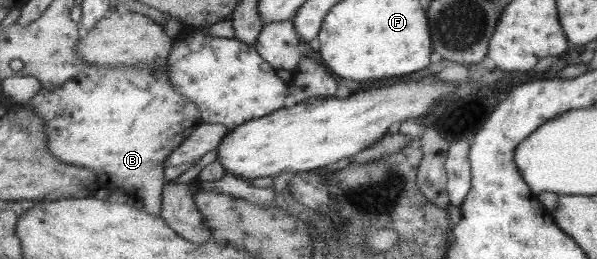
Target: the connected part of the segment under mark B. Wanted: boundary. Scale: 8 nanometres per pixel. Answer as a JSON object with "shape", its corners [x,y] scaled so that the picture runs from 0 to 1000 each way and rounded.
{"shape":[[[238,247],[188,263],[141,251],[111,320],[94,344],[65,344],[50,394],[28,417],[54,421],[75,467],[82,587],[97,622],[134,637],[157,668],[181,672],[184,691],[193,695],[201,726],[218,749],[218,764],[236,768],[238,807],[245,822],[266,834],[270,737],[276,703],[275,618],[337,475],[330,409],[305,371],[285,320],[278,251],[258,266]]]}

